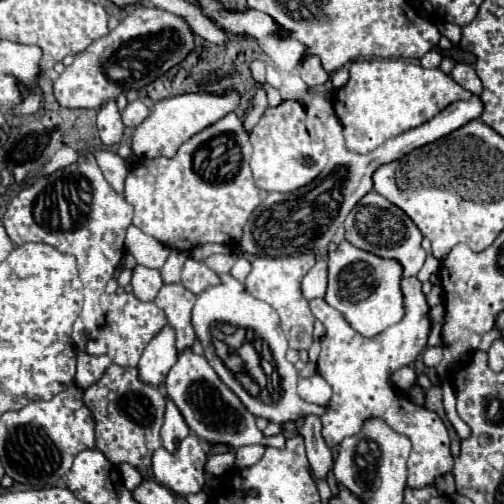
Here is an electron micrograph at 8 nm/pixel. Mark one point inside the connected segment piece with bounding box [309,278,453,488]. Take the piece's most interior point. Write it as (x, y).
(358, 369)

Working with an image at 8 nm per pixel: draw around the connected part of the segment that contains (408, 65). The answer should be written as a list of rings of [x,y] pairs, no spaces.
[[[357,60],[349,68],[349,82],[335,94],[333,108],[343,124],[343,134],[349,150],[367,154],[385,140],[413,130],[451,102],[469,100],[473,94],[461,88],[449,74],[439,68],[427,70],[409,60]]]

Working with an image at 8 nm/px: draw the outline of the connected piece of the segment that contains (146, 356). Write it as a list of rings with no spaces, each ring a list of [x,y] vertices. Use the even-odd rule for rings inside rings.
[[[165,326],[155,334],[155,338],[143,350],[143,356],[137,366],[139,378],[153,386],[161,386],[173,362],[177,362],[175,330],[171,326]]]

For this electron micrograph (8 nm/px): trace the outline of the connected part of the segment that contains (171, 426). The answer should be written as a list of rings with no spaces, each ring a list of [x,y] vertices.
[[[167,398],[167,412],[165,412],[165,422],[161,428],[161,442],[163,448],[169,452],[175,452],[179,442],[183,438],[189,436],[189,426],[185,424],[185,420],[181,418],[181,412],[177,410],[177,406]]]

